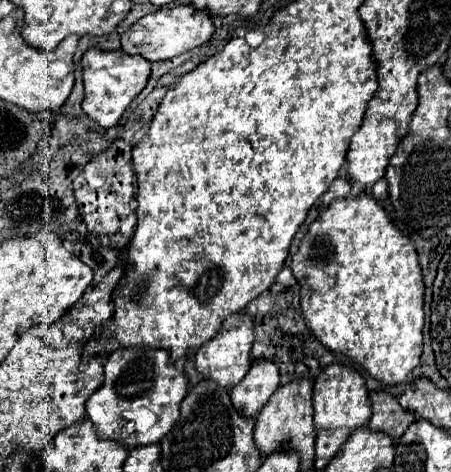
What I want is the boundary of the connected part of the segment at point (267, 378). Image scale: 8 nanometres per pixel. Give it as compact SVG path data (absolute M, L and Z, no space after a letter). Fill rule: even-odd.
M256 359L244 379L232 387L230 397L244 417L256 417L278 387L278 367L268 359Z

